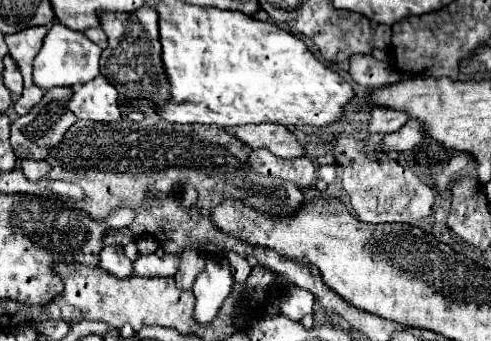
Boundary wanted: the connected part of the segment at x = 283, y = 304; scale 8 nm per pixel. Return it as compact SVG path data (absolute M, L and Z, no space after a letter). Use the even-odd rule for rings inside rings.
M292 285L286 287L284 295L280 297L280 311L292 319L302 319L304 315L314 311L312 307L314 307L314 295L300 287L298 289L296 287L292 289Z

